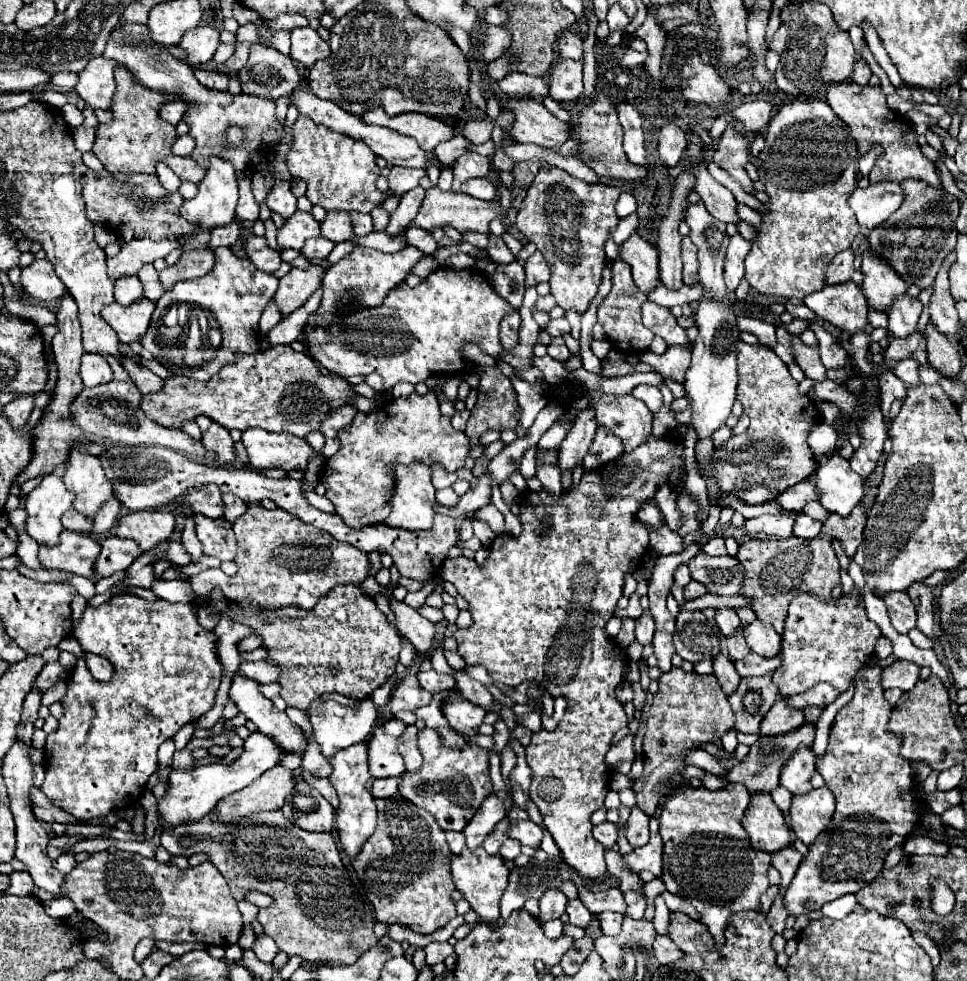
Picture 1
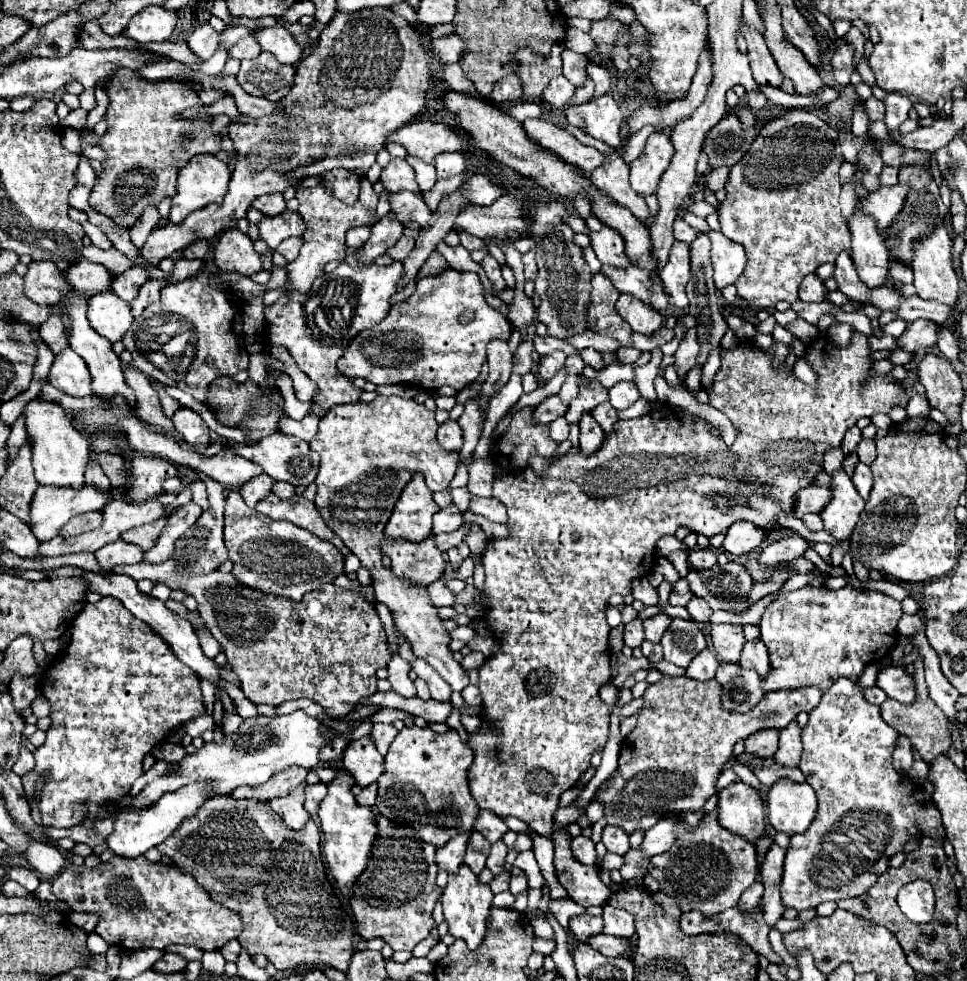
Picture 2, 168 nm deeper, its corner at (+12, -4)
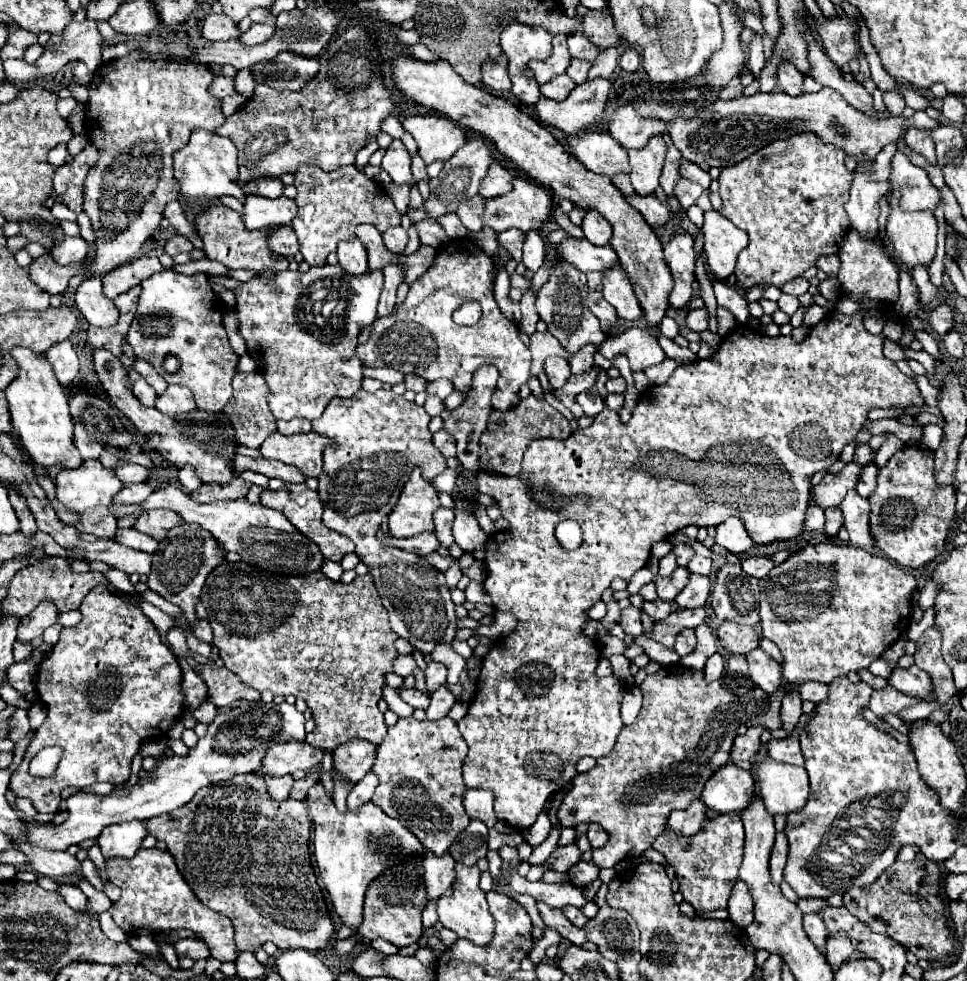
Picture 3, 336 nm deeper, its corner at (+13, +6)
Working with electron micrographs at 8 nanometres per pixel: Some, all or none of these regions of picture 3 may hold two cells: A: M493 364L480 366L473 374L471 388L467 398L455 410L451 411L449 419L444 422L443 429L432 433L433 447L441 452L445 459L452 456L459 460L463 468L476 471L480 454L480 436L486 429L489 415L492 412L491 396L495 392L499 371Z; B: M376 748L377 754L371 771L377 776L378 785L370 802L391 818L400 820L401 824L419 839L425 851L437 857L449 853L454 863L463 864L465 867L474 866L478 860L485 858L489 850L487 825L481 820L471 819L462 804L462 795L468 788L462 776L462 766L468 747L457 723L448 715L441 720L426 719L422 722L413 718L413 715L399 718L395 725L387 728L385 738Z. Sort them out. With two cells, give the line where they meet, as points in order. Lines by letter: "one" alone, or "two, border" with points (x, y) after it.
A: two, border (443, 429), (453, 438), (456, 455)
B: two, border (472, 819), (452, 840), (446, 850), (447, 852)

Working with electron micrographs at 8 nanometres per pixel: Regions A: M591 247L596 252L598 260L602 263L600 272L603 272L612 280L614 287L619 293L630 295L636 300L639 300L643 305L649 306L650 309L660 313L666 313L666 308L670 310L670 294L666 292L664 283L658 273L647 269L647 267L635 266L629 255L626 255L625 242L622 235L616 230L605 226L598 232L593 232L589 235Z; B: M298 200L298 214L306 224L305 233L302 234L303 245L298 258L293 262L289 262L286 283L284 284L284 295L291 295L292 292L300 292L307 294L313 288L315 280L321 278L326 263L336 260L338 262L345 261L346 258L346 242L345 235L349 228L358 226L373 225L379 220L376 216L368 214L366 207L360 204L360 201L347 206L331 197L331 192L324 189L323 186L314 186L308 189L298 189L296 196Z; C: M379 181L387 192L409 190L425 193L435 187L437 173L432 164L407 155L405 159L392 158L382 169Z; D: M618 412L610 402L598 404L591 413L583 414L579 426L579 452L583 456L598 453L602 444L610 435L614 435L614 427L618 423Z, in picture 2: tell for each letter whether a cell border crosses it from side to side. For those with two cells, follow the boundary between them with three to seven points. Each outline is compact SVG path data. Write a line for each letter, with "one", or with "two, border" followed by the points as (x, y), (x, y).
A: two, border (603, 265), (612, 265), (619, 268), (634, 266)
B: one
C: two, border (405, 159), (413, 169), (419, 190)
D: two, border (591, 412), (592, 417), (607, 436)

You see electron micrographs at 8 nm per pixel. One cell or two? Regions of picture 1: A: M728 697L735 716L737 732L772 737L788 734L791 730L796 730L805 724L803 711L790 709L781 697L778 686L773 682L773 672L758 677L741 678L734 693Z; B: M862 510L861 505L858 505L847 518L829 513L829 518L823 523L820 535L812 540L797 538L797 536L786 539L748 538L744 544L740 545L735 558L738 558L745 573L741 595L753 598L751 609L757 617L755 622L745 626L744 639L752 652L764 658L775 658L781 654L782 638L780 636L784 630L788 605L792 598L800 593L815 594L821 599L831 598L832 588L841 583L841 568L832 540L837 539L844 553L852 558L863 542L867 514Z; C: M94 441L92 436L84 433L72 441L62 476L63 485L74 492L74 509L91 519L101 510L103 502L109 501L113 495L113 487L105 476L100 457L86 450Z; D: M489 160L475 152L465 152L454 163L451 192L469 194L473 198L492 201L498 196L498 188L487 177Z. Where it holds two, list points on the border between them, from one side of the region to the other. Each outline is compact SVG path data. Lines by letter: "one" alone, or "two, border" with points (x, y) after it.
A: two, border (780, 697), (771, 705), (761, 720), (759, 734)
B: two, border (757, 619), (767, 622), (781, 634)
C: one
D: two, border (486, 177), (469, 177), (460, 186), (460, 191)

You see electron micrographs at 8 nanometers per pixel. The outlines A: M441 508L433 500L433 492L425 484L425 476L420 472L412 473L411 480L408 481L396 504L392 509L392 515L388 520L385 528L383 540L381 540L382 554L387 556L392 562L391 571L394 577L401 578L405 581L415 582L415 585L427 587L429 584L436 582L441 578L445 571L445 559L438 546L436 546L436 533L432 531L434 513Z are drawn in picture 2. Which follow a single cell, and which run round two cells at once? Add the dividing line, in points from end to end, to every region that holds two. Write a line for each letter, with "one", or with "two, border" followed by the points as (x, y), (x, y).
A: two, border (432, 531), (419, 541), (385, 537)

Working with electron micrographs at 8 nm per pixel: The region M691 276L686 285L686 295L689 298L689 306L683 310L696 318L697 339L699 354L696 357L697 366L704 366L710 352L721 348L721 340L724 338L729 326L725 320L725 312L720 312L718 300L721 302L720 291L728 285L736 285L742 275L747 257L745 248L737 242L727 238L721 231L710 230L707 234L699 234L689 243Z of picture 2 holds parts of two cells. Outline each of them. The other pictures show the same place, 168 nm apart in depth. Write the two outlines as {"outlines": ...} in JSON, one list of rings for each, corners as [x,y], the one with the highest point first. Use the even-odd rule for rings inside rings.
{"outlines":[[[[711,229],[707,236],[711,241],[711,261],[716,288],[721,291],[730,284],[736,285],[747,264],[745,248],[724,236],[721,231]]],[[[699,234],[697,238],[689,243],[690,249],[690,268],[691,276],[686,285],[686,295],[689,298],[689,306],[683,310],[686,314],[691,314],[696,318],[697,339],[699,345],[699,354],[696,357],[697,366],[704,366],[710,352],[721,348],[721,340],[724,338],[729,326],[725,320],[725,312],[720,312],[718,300],[721,302],[720,291],[715,286],[713,279],[713,266],[711,261],[711,241],[707,234]]]]}

